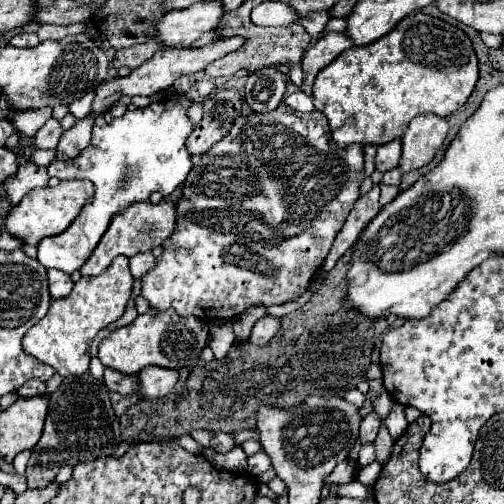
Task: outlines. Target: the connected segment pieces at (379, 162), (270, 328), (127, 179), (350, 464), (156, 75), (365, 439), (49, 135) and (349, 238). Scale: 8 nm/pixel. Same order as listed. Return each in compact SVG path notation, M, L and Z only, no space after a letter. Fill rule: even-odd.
M394 139L382 147L378 147L378 153L376 153L376 169L378 171L390 171L394 167L398 167L400 163L400 155L402 153L402 141L400 139Z
M266 315L266 317L262 317L262 319L258 319L256 323L254 323L254 327L252 327L252 331L250 331L250 343L254 343L254 345L262 345L262 343L268 343L274 335L276 335L276 331L280 329L280 319L276 319L276 317L270 317L270 315Z
M174 97L156 101L148 107L126 111L122 117L106 123L98 117L92 131L90 145L72 163L50 163L48 173L59 180L88 179L94 183L96 193L92 203L84 205L74 223L60 235L42 239L38 247L38 261L46 269L60 269L72 273L84 265L84 261L96 249L100 237L108 229L114 213L126 209L134 201L148 201L152 191L172 195L188 177L192 169L192 155L186 149L186 139L192 133L192 123L186 119L186 109L192 99L184 97L180 103Z
M346 459L342 461L332 473L330 477L326 477L326 483L336 483L336 485L344 485L344 483L350 483L352 479L356 479L356 471L358 471L358 465L356 465L356 459Z
M228 37L228 39L220 39L220 41L214 41L210 45L204 45L204 47L198 47L198 49L192 49L192 47L168 47L168 49L160 49L156 51L146 63L142 63L140 67L132 69L132 73L128 77L116 77L112 81L106 81L102 83L98 89L96 89L96 99L94 99L94 105L92 105L92 115L100 115L112 101L116 101L118 97L122 95L128 95L128 97L134 97L134 95L142 95L142 97L148 97L152 93L160 93L168 87L174 85L174 81L180 77L180 75L194 75L194 73L200 73L206 69L208 63L240 49L244 45L244 39L242 37Z
M370 413L368 417L364 417L364 419L362 419L362 425L360 425L358 441L360 441L362 445L372 443L372 441L376 439L376 433L378 433L378 427L380 427L380 425L382 425L382 421L380 421L374 413Z
M50 119L38 133L36 133L36 139L34 139L34 145L38 149L56 149L58 147L58 141L62 137L64 129L60 127L58 119Z
M374 185L366 195L360 195L358 201L354 203L344 227L340 229L340 233L336 235L334 243L332 243L332 249L330 249L327 257L325 258L319 274L329 272L352 245L354 241L358 239L360 231L364 229L364 225L380 211L380 189L378 185Z

